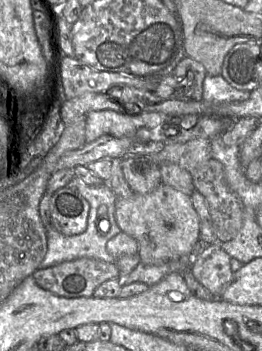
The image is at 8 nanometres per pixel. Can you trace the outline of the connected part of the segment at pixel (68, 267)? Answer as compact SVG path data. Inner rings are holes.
M88 257L37 269L32 274L39 287L64 298L93 297L100 284L118 276L115 262Z

